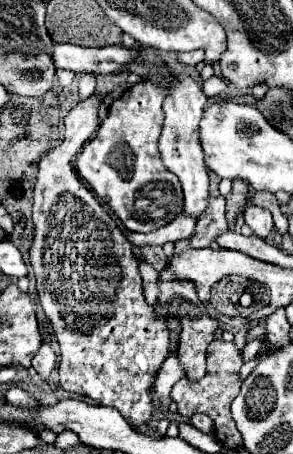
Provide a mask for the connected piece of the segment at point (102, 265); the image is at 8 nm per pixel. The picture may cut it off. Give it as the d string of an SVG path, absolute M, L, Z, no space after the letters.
M96 95L88 97L84 103L76 105L68 117L64 117L64 125L66 125L66 133L64 133L64 141L52 149L38 165L38 173L36 173L36 187L34 187L34 209L32 209L32 243L30 243L30 263L36 275L36 289L38 289L38 297L40 297L40 305L46 313L46 317L50 319L50 323L54 325L56 331L56 341L60 345L60 387L68 393L78 393L84 397L90 397L92 401L96 401L98 405L104 407L114 407L116 411L120 411L120 415L136 429L142 423L146 423L152 415L152 387L156 381L156 375L160 371L160 365L164 363L164 359L168 357L170 351L170 337L168 337L168 325L166 321L146 303L144 293L142 293L142 277L140 277L140 269L138 269L138 257L134 255L134 247L126 241L126 235L122 233L122 229L118 227L118 223L112 219L112 215L108 213L108 209L94 197L94 193L76 177L74 169L72 169L72 157L82 149L82 145L96 133L98 129L98 105L100 99Z

